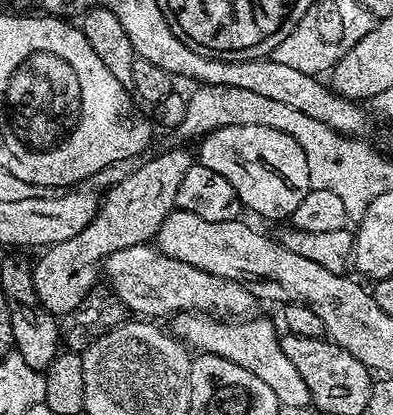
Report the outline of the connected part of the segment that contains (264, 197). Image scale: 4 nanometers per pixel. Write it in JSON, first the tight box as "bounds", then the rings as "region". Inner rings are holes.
{"bounds":[200,123,311,220],"region":[[[258,123],[226,125],[211,131],[201,141],[200,162],[232,182],[232,190],[242,199],[243,209],[251,208],[266,220],[293,217],[296,206],[304,202],[311,190],[308,158],[294,136],[282,131],[281,127],[269,128]]]}

